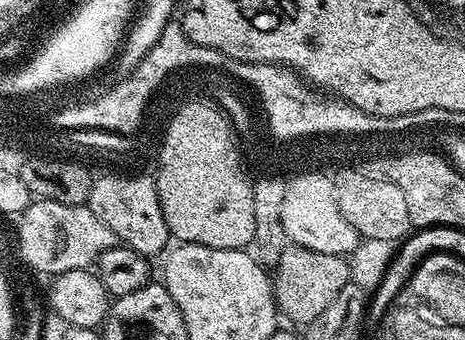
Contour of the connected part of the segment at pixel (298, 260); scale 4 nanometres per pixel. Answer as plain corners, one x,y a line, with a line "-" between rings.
290,250
280,256
277,266
272,270
274,303
283,319
309,324
336,300
336,292
351,281
350,263
341,254
325,254
311,250

